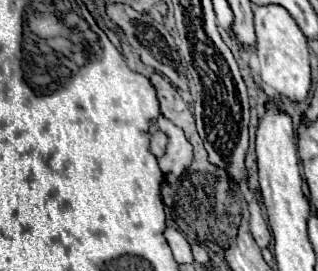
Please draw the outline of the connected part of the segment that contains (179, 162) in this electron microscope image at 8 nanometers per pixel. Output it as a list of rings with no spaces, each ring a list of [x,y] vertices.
[[[159,116],[157,124],[159,124],[159,130],[163,130],[169,136],[167,150],[159,158],[159,168],[163,170],[165,180],[173,182],[173,178],[181,178],[185,168],[193,162],[193,146],[185,138],[183,130],[179,126],[175,126],[173,122],[169,122],[167,118]]]

